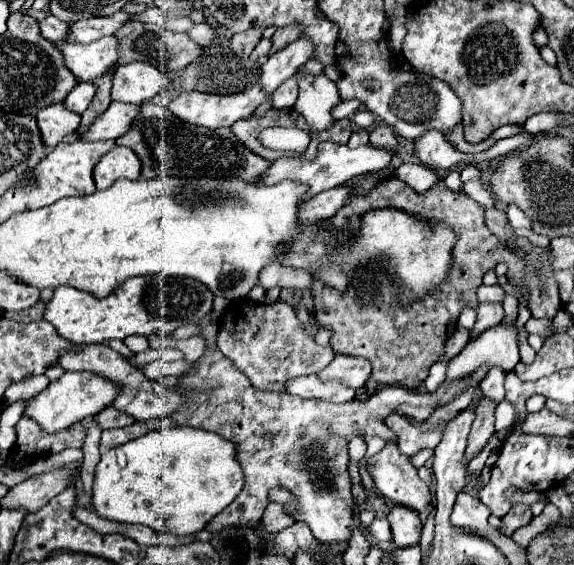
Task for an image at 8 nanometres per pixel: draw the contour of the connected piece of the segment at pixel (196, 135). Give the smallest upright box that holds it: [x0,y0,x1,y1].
[116,102,272,182]

